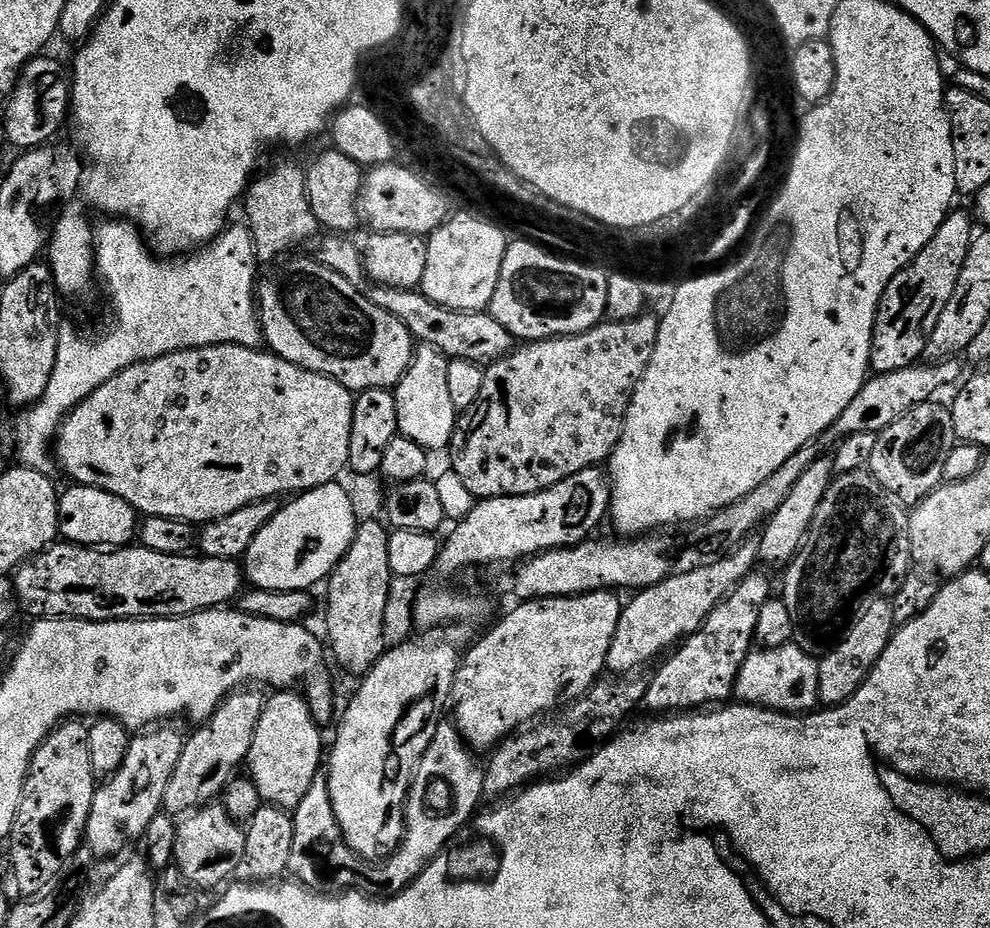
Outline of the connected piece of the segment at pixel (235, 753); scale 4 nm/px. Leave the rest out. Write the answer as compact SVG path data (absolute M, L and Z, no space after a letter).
M263 691L229 692L215 714L199 725L193 736L189 735L185 739L182 758L178 758L178 766L174 766L174 774L170 774L170 783L166 785L163 811L169 816L176 818L181 814L191 814L213 803L241 771L250 754L254 730L258 730L258 718L264 709L266 696L260 692Z

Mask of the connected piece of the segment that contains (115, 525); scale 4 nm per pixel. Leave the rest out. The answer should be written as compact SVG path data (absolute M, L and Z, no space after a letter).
M73 483L68 487L72 488L63 489L58 502L60 536L67 543L111 550L131 545L137 539L138 513L130 502L118 498L118 494L110 494L89 484Z

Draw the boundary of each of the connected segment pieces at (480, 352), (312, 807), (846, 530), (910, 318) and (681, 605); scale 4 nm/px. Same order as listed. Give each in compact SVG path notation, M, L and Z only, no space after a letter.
M324 234L315 241L314 258L322 266L334 270L334 274L342 274L362 298L374 302L386 310L386 314L394 314L406 330L410 330L413 341L434 346L449 360L469 360L481 366L487 366L493 360L501 360L514 347L514 337L506 326L501 326L487 311L467 312L466 310L450 310L446 306L438 306L430 302L423 292L406 288L391 288L385 284L373 284L364 265L364 254L361 245L352 241L348 234Z
M442 722L438 726L438 734L434 734L434 742L422 754L415 774L412 775L412 785L408 791L408 801L404 807L404 837L394 854L383 862L363 860L362 857L350 848L344 840L342 830L338 826L338 818L334 818L334 806L330 802L328 777L321 774L310 782L310 790L306 790L306 798L298 802L298 806L291 813L294 844L290 851L290 860L287 871L296 876L295 879L304 887L313 892L325 894L339 894L349 890L360 892L363 896L371 896L373 900L388 900L392 896L402 894L439 856L445 855L446 849L460 835L463 828L468 827L473 816L484 800L484 768L478 761L477 753L469 747L464 736L455 723Z
M867 470L842 472L833 479L831 486L826 490L826 498L822 498L822 502L818 502L818 510L814 510L814 522L810 526L808 537L804 539L804 545L800 547L800 552L792 559L792 563L787 565L785 571L788 573L784 576L784 592L782 592L782 598L786 602L787 608L790 609L790 618L794 618L794 643L796 643L799 648L813 654L820 654L825 650L831 649L832 645L844 635L848 625L852 623L854 613L857 611L856 604L864 606L877 598L890 598L900 589L902 582L906 582L908 573L914 564L912 551L910 550L909 515L909 509L901 504L895 496L890 495L890 493L874 479L872 473Z
M959 210L949 212L942 226L938 226L938 234L934 234L931 242L895 276L890 286L886 286L872 331L870 368L873 373L910 368L923 357L930 333L934 331L946 302L950 302L954 286L958 286L958 274L962 274L966 266L966 254L974 239L974 220L969 213L968 216Z
M749 538L728 556L721 556L708 566L674 574L654 586L639 589L633 595L636 597L621 607L618 630L614 630L614 642L610 642L607 671L612 674L635 673L655 656L663 657L693 636L706 618L710 618L719 604L757 567L759 560L760 541Z

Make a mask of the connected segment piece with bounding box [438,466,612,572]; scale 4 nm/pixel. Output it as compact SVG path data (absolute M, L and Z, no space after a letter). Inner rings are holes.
M603 467L578 470L562 482L529 496L499 496L473 503L462 519L455 521L448 541L443 541L439 571L460 572L479 564L503 566L546 550L568 548L589 539L600 523L605 523L612 503L609 477Z

